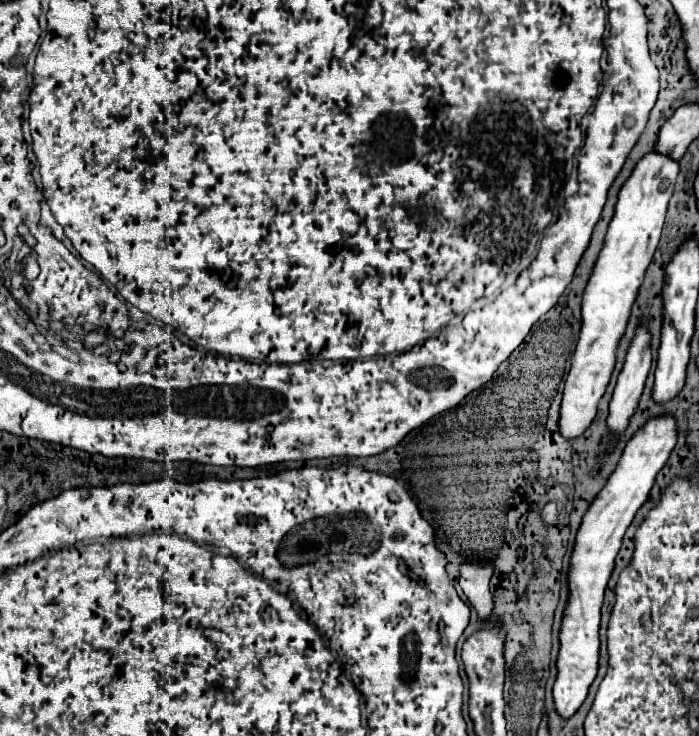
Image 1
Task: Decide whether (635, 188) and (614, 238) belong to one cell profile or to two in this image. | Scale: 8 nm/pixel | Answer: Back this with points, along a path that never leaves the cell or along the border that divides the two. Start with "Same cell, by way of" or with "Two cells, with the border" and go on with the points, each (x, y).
Same cell, by way of (629, 213)

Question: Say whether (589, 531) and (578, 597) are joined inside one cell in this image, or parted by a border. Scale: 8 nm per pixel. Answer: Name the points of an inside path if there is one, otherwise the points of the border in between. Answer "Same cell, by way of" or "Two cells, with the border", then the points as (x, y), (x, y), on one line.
Same cell, by way of (582, 568)

